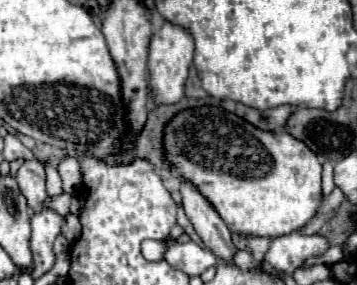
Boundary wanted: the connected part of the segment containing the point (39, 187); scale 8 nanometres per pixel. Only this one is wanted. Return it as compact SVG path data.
M38 159L32 161L24 161L22 167L18 169L16 181L20 185L22 195L28 199L30 209L36 213L38 209L42 209L46 195L46 171L44 171L44 163Z

